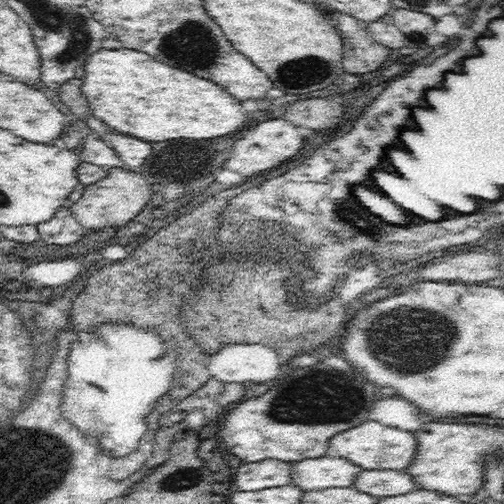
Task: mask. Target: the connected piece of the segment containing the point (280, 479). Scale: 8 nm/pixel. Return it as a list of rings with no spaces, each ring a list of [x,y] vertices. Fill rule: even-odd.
[[[264,459],[262,462],[254,462],[254,464],[242,462],[238,466],[232,482],[242,492],[282,486],[282,484],[288,482],[290,468],[291,466],[288,466],[288,464],[282,464],[276,459]]]

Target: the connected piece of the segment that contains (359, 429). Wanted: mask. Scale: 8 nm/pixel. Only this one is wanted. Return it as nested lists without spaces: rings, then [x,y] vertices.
[[[378,421],[363,422],[348,432],[340,432],[330,440],[331,453],[340,458],[350,460],[352,464],[364,470],[404,470],[410,460],[414,458],[417,442],[413,432],[398,429],[398,427],[384,426]]]

